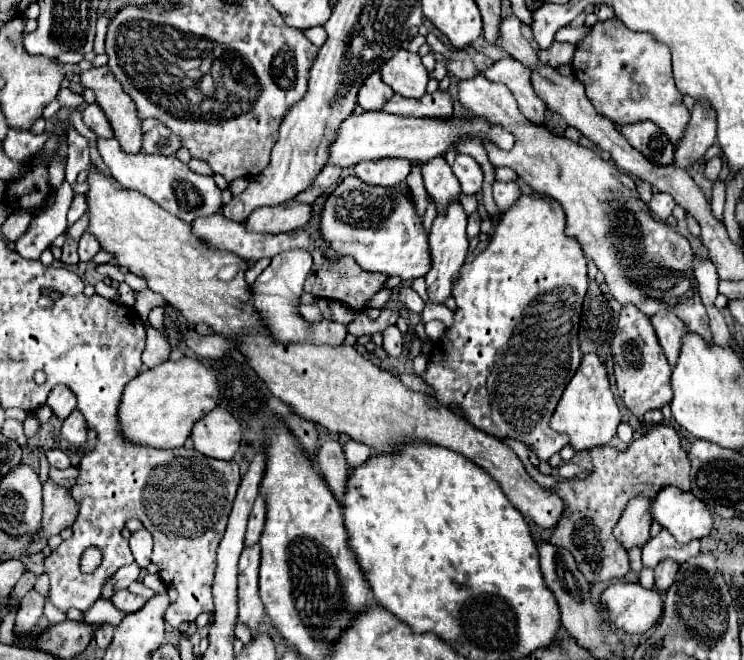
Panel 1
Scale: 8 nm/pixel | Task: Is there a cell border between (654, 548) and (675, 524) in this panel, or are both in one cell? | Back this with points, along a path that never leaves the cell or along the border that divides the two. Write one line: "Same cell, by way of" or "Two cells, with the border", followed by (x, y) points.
Two cells, with the border (662, 528), (666, 528), (680, 544), (689, 544), (692, 540), (700, 539)

